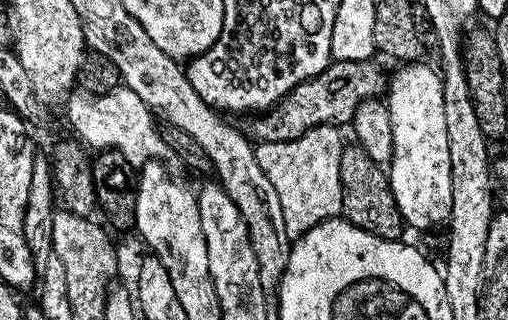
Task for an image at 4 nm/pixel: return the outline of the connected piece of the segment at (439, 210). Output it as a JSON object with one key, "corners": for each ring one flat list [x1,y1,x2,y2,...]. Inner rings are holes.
{"corners":[[418,61,398,66,398,71,394,75,392,72,387,79,387,96,389,95,387,106,391,117,391,137,393,138,393,159,387,164,387,174,391,193,395,197,395,205,399,209,402,220,408,226,410,223,417,231,429,231,432,227,444,228,449,222,449,214,451,213,451,153,447,153,447,121,443,117,443,85,441,84,440,74,434,68,432,71,427,64,428,62]]}

